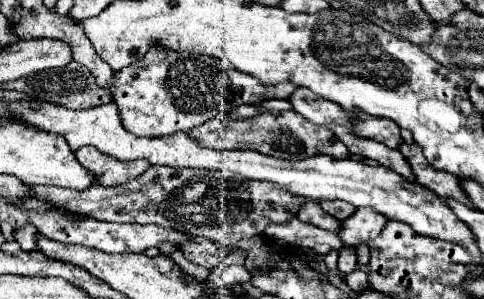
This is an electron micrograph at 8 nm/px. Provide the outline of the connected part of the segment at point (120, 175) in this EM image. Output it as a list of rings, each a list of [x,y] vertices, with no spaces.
[[[81,147],[75,153],[75,157],[83,167],[95,171],[99,183],[105,185],[105,187],[127,183],[127,181],[135,179],[137,175],[143,175],[151,167],[151,163],[147,159],[119,161],[111,155],[105,155],[101,151],[97,151],[95,147]]]

